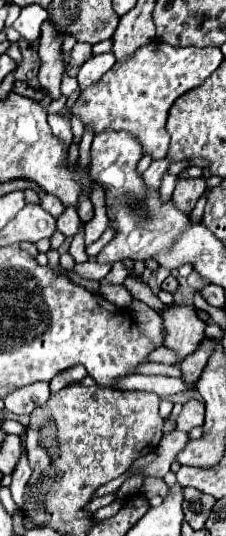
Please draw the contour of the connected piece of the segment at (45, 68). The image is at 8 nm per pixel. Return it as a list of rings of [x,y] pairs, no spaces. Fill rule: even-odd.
[[[48,20],[42,26],[42,34],[40,34],[38,54],[40,54],[42,66],[40,66],[40,72],[38,72],[38,80],[40,80],[42,90],[52,100],[58,100],[62,96],[60,80],[62,80],[62,74],[64,74],[64,62],[62,62],[60,44],[62,44],[62,36],[58,34],[58,30],[54,30],[54,24]]]

